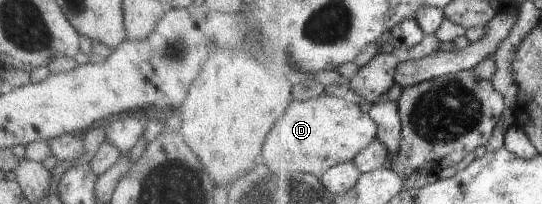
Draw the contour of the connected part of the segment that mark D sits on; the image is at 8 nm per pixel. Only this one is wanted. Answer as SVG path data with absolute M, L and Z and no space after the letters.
M325 94L301 102L295 100L289 105L285 117L277 115L270 130L266 133L258 161L265 164L272 174L277 174L277 171L281 171L283 174L285 174L285 171L287 173L289 171L307 172L318 180L324 172L332 169L335 165L354 162L356 156L361 154L365 147L369 147L369 143L372 143L373 139L378 138L378 135L379 127L376 121L369 115L368 109L360 104L347 103L344 99Z

